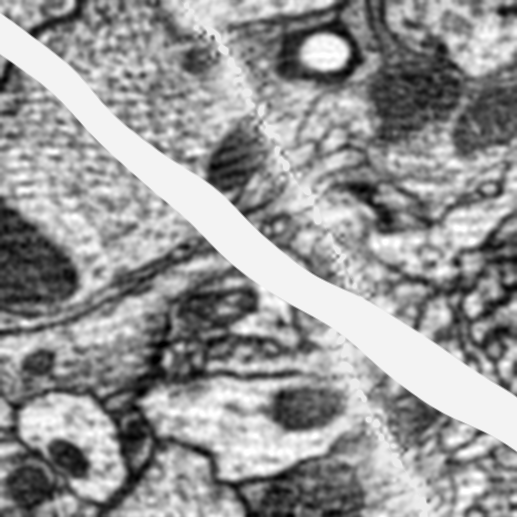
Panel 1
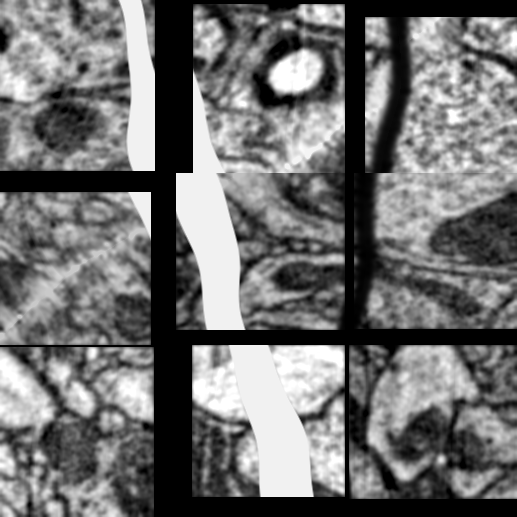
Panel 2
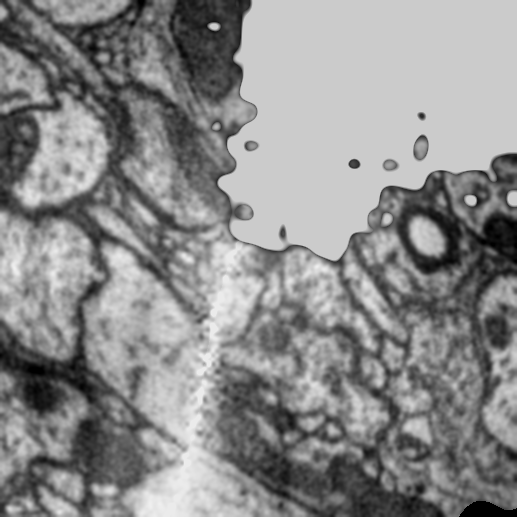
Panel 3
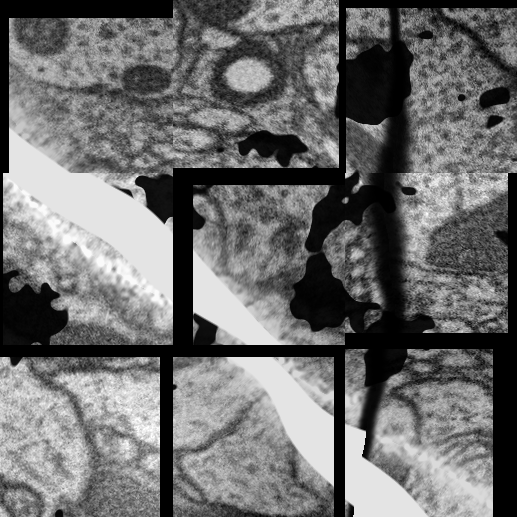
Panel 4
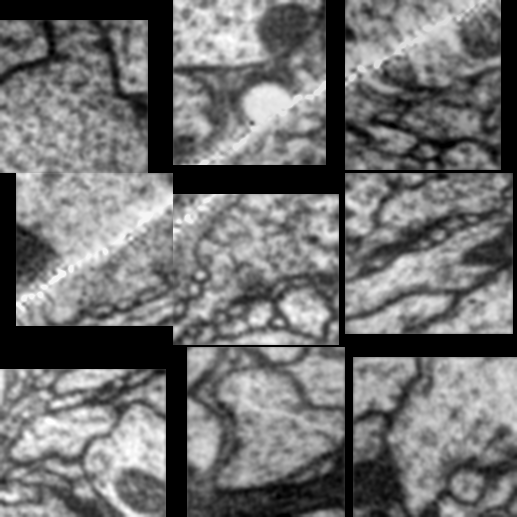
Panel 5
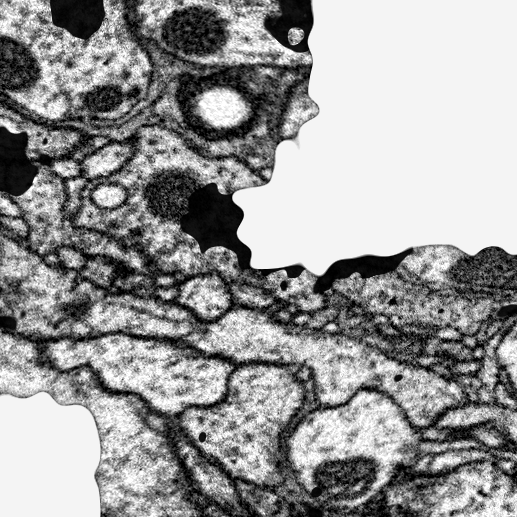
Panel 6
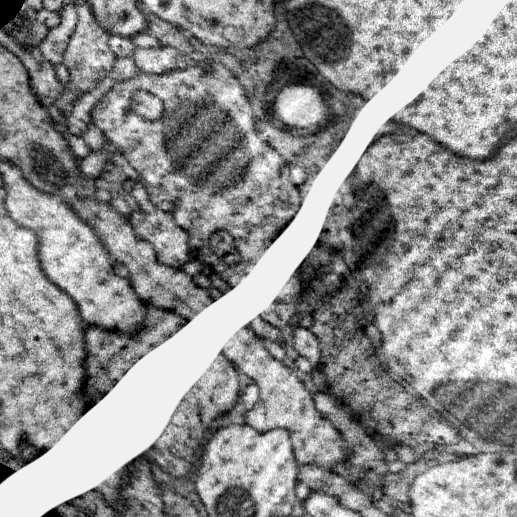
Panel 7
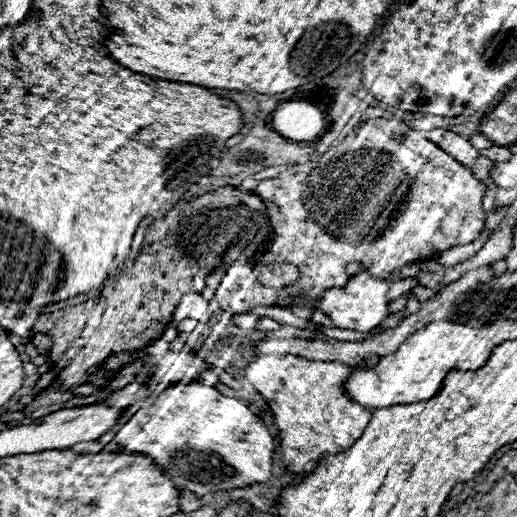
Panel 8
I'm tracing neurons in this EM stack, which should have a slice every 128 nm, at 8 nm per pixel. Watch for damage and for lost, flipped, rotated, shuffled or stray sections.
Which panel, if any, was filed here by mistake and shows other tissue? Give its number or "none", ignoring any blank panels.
none

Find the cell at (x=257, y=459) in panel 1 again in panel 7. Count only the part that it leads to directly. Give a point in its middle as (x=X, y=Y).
(x=73, y=260)

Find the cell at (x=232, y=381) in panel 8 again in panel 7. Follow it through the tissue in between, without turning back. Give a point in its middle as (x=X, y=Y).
(x=250, y=395)

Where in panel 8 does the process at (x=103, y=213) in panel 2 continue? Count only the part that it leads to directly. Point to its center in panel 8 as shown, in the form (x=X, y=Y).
(x=498, y=153)

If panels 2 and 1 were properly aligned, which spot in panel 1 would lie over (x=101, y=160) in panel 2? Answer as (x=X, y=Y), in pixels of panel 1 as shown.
(x=387, y=123)

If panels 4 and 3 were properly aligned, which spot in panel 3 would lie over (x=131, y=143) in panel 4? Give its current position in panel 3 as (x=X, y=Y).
(x=423, y=373)

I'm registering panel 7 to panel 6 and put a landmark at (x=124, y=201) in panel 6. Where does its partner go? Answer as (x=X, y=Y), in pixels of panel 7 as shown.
(x=157, y=120)

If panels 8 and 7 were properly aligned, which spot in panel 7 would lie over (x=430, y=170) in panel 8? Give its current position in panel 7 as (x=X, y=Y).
(x=154, y=86)

